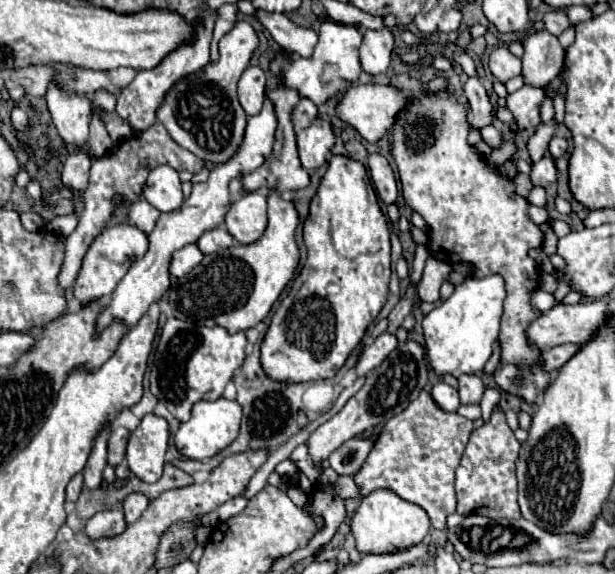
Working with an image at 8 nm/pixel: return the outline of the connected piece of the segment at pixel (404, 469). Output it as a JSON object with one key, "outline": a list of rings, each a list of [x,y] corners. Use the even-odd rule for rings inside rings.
{"outline":[[[421,392],[417,400],[413,400],[401,414],[397,414],[383,426],[361,470],[353,474],[359,494],[355,498],[345,498],[347,518],[355,514],[359,502],[365,496],[369,496],[373,490],[385,488],[395,492],[403,500],[421,506],[429,514],[431,526],[445,530],[447,516],[455,514],[457,506],[455,468],[459,466],[471,430],[471,420],[439,410],[431,394]]]}

